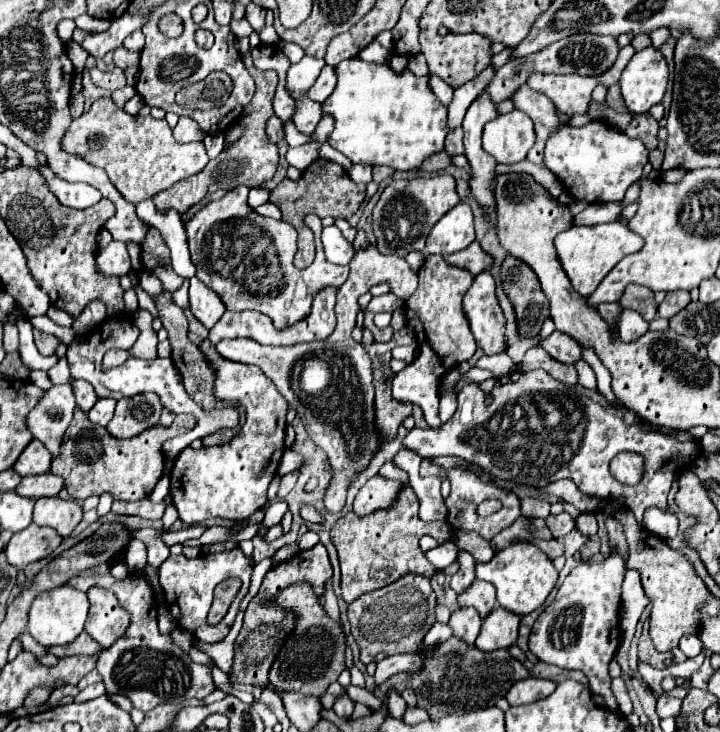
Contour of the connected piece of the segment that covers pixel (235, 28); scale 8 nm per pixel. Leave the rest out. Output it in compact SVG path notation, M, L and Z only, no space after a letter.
M245 19L235 20L230 23L230 28L235 37L248 37L254 31L249 22Z

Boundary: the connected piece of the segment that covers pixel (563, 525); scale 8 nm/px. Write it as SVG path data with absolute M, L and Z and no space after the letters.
M567 512L557 514L557 516L551 514L551 516L547 518L547 526L549 526L553 538L561 538L561 536L569 534L569 532L575 528L575 520L573 520Z

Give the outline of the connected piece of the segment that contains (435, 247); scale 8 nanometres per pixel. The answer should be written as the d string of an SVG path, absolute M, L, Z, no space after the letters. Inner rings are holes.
M465 202L451 208L427 236L427 252L447 256L467 248L475 240L473 214Z

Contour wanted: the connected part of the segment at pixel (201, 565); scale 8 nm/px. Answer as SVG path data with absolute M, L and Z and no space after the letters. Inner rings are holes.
M233 548L233 550L219 552L219 554L201 554L201 556L193 558L193 560L185 558L183 554L169 556L161 564L161 568L159 568L159 580L161 580L161 586L163 586L163 592L165 592L167 602L171 602L169 608L171 608L173 618L177 620L177 624L183 630L187 630L189 634L193 634L201 642L219 642L231 630L233 618L238 613L243 596L247 594L249 580L251 580L251 572L253 572L253 566L247 560L247 556L239 548ZM230 577L237 577L241 580L241 590L237 592L231 608L229 608L229 612L227 612L221 622L217 626L209 626L207 624L207 612L211 608L211 602L213 602L213 588L219 582L223 582L223 580L227 580Z

